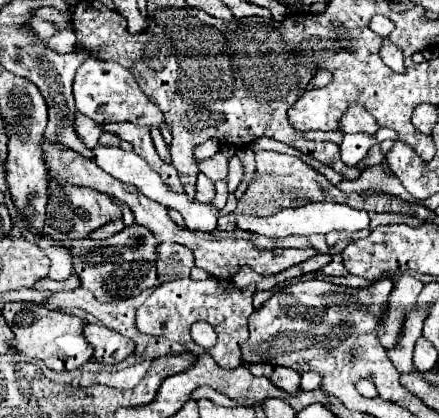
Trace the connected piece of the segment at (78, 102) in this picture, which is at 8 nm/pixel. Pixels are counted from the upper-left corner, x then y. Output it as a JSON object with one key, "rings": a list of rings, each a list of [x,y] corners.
{"rings":[[[89,56],[75,74],[73,80],[73,96],[75,96],[75,108],[95,120],[97,124],[111,124],[111,122],[133,122],[139,126],[149,128],[161,128],[165,126],[163,112],[143,94],[139,84],[135,82],[133,74],[113,60],[97,60]]]}

